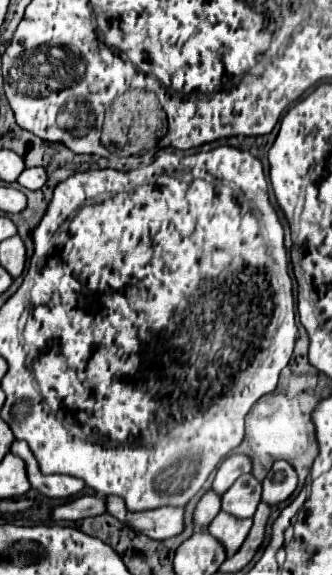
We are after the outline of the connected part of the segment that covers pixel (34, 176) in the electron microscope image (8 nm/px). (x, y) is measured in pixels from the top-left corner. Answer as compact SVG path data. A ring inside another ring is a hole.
M26 168L20 178L18 178L18 184L28 188L28 190L40 190L44 184L46 184L46 170L44 168Z

